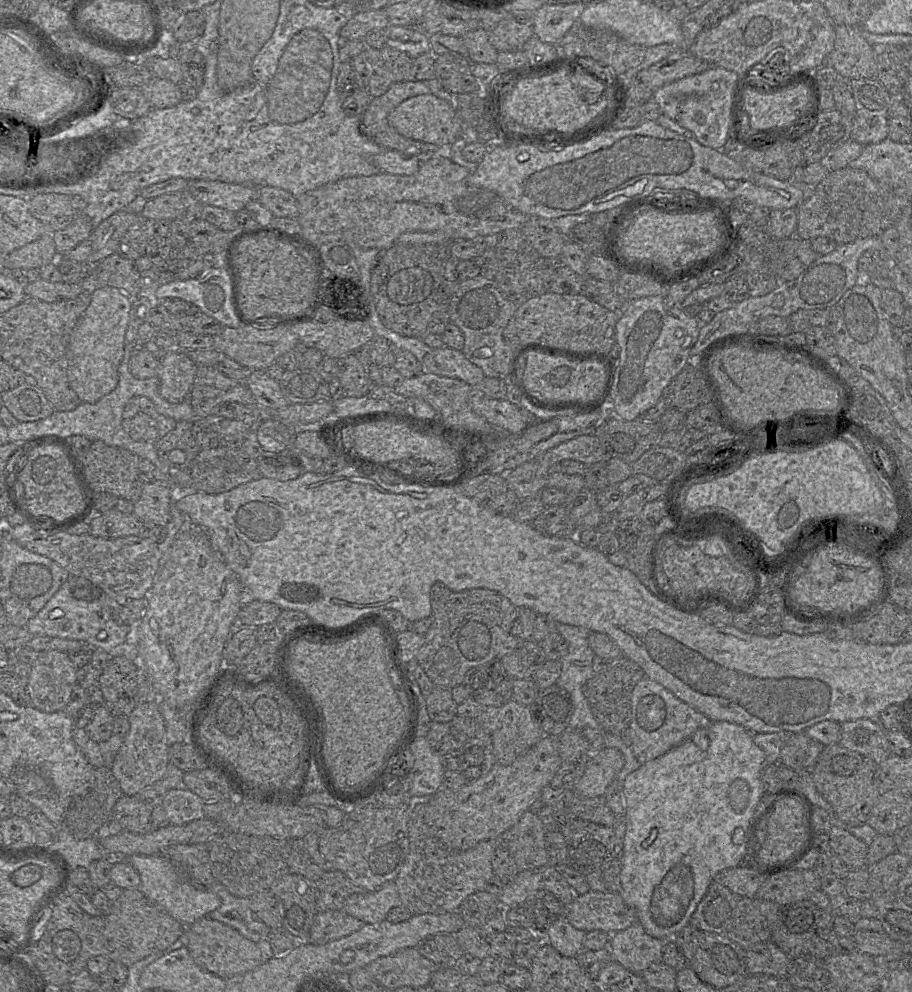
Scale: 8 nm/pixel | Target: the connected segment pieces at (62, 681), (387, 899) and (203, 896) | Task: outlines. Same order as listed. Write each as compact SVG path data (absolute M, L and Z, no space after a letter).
M55 650L38 653L38 657L31 665L30 674L25 682L29 694L29 705L44 713L63 710L69 701L73 688L77 685L77 670L69 661L68 653Z
M390 881L384 883L376 891L350 895L343 911L365 924L375 924L386 920L390 909L398 906L403 904L395 881Z
M132 855L128 862L140 875L139 889L144 895L165 909L183 925L191 925L221 905L220 898L211 890L194 887L163 855Z

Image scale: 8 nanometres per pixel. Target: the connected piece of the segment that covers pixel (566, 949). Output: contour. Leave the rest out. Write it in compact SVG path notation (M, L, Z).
M563 915L551 919L544 940L565 957L577 957L584 949L585 931L575 928Z

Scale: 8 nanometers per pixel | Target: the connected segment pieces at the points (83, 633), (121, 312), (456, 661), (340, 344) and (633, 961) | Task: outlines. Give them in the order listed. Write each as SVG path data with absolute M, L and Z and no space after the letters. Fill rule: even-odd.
M66 581L37 615L28 621L26 629L32 637L56 637L83 641L95 649L103 650L111 658L123 656L129 625L117 619L117 609L121 605L116 604L103 591L99 591L99 594L96 586L83 587L77 586L77 582ZM84 588L88 590L93 599L80 600L73 596L73 591L84 591Z
M97 287L90 297L88 307L74 326L67 347L67 379L82 403L96 403L117 386L131 306L132 298L123 291L113 287Z
M437 581L431 587L430 602L433 622L415 659L435 686L459 686L468 671L501 659L525 641L511 634L518 607L495 591L476 588L454 592Z
M338 317L328 322L313 320L287 328L298 336L300 344L316 348L324 357L332 359L349 355L375 339L368 321L347 321Z
M635 922L630 927L610 935L608 949L613 962L619 963L630 973L641 974L650 964L662 962L663 944L664 940L649 935L639 922Z

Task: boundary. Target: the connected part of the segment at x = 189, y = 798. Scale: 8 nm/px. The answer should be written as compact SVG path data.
M170 789L163 796L161 806L170 824L184 825L204 817L204 803L188 789Z

